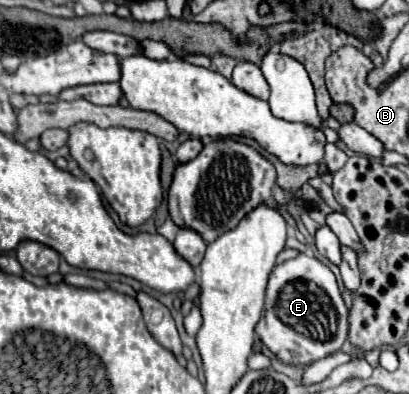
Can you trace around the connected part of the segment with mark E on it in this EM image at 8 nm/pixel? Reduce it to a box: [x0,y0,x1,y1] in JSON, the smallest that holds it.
[255,253,349,365]

